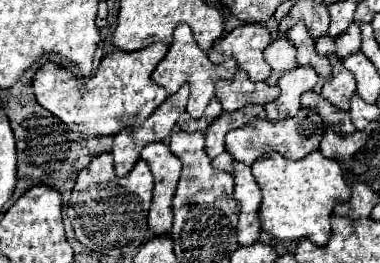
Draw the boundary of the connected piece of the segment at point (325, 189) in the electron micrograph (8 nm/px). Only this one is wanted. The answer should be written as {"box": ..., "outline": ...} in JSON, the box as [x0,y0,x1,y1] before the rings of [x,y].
{"box":[252,151,350,247],"outline":[[[314,151],[300,161],[290,161],[272,153],[252,165],[252,175],[264,197],[260,205],[260,219],[266,233],[286,241],[310,239],[320,247],[328,243],[334,207],[350,201],[350,187],[344,181],[338,161],[326,159],[320,151]]]}

